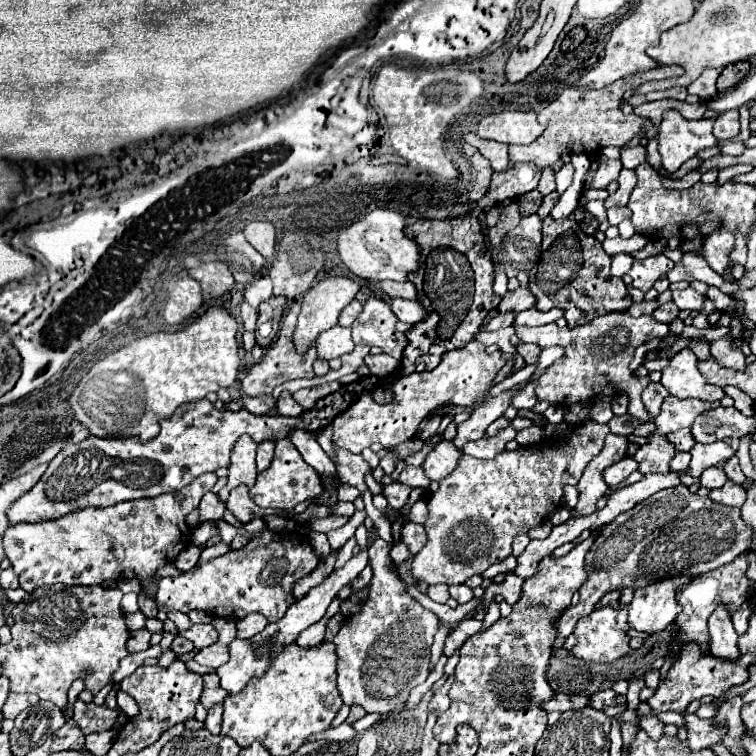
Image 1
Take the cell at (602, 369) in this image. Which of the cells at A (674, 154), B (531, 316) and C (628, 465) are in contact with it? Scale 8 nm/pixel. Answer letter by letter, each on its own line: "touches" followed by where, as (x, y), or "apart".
A: apart
B: touches (535, 326)
C: apart

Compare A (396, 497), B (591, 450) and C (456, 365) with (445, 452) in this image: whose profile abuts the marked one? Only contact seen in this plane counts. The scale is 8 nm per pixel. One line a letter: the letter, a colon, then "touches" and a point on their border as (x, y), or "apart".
A: apart
B: touches (452, 470)
C: apart

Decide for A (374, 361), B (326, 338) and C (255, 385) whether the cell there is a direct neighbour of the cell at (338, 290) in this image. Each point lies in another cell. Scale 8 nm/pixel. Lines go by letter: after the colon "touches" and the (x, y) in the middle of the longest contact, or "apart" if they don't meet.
A: apart
B: touches (325, 330)
C: touches (295, 329)

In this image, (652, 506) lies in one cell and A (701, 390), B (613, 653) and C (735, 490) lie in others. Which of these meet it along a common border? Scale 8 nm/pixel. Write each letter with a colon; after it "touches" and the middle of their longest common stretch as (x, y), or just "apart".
A: apart
B: touches (580, 618)
C: touches (722, 504)

